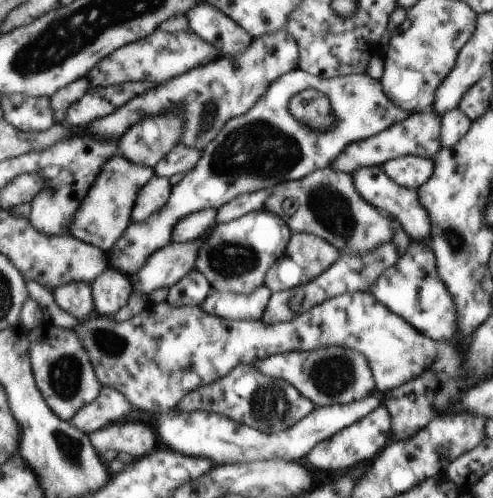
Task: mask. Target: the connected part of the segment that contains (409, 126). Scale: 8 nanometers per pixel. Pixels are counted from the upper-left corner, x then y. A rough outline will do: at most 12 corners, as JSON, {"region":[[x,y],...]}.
{"region":[[430,110],[348,145],[336,171],[404,156],[432,159],[442,119]]}

